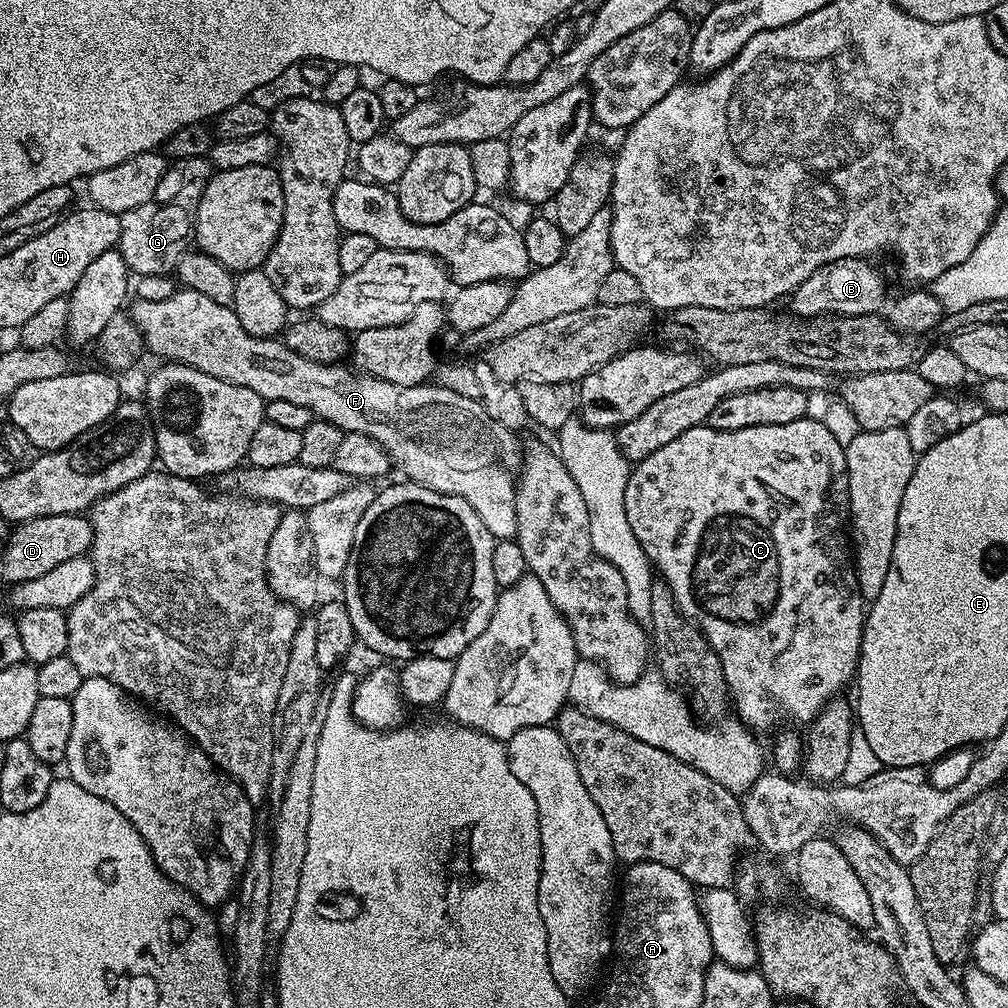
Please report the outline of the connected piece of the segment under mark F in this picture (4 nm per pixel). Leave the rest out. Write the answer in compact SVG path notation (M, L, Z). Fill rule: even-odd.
M181 287L163 302L136 300L133 305L130 315L142 334L145 349L161 356L161 361L185 364L194 370L202 370L202 374L222 378L234 386L246 386L266 402L282 399L294 402L295 406L308 407L313 417L338 426L344 433L357 432L371 436L383 446L389 461L395 467L397 464L408 475L405 477L411 483L470 502L478 518L486 522L486 530L490 530L496 540L510 540L515 537L514 498L522 463L522 444L521 441L516 441L517 433L497 422L491 411L485 405L483 408L472 394L443 388L439 382L400 388L397 384L380 380L377 376L361 374L351 367L344 368L343 363L319 364L310 358L302 358L302 354L294 354L294 350L287 348L279 339L251 336L246 330L242 330L242 322L238 322L238 314L234 314L231 306L214 302L206 298L206 294L198 294L189 288Z

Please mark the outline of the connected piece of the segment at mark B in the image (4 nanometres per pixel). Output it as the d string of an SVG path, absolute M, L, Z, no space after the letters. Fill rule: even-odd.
M855 256L842 258L814 270L806 282L792 289L791 311L801 318L831 314L833 316L861 316L876 314L885 307L884 280L878 269L867 259Z

